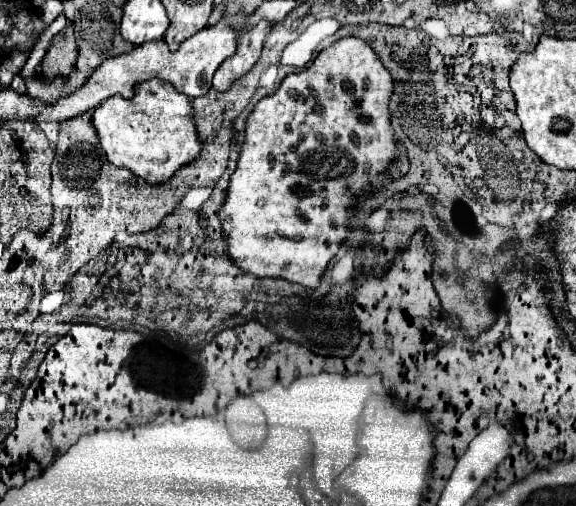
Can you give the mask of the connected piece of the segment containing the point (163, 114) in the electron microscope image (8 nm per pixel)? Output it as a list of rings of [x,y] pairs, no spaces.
[[[141,82],[131,100],[113,96],[99,104],[93,112],[93,126],[107,160],[115,166],[131,170],[149,184],[169,180],[181,166],[199,156],[199,140],[193,126],[191,100],[179,94],[171,84]]]

